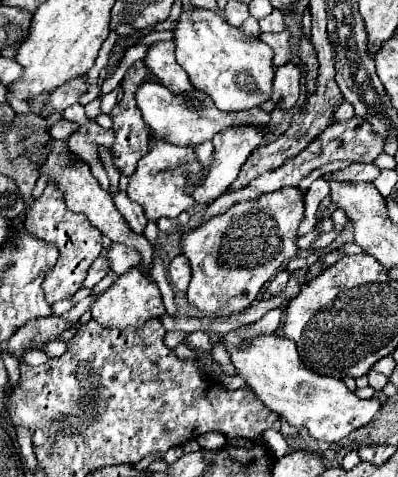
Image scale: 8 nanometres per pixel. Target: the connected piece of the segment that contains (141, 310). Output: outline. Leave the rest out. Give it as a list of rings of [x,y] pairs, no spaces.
[[[131,268],[131,272],[121,274],[107,290],[103,290],[95,298],[95,302],[91,304],[91,314],[93,320],[107,328],[141,328],[149,318],[159,318],[161,314],[165,314],[165,306],[157,284],[149,276],[141,274],[141,270]]]

